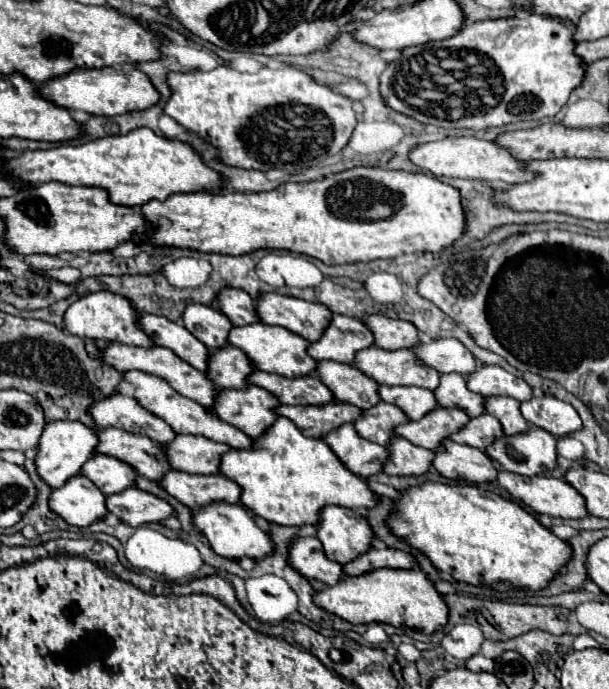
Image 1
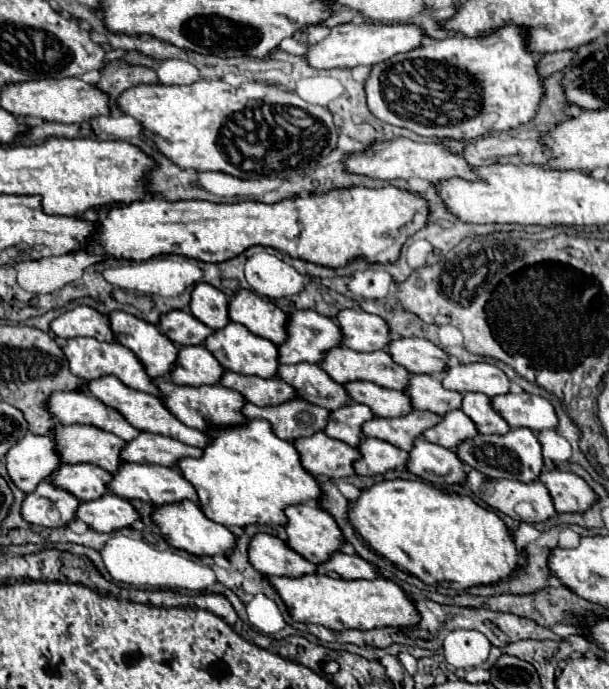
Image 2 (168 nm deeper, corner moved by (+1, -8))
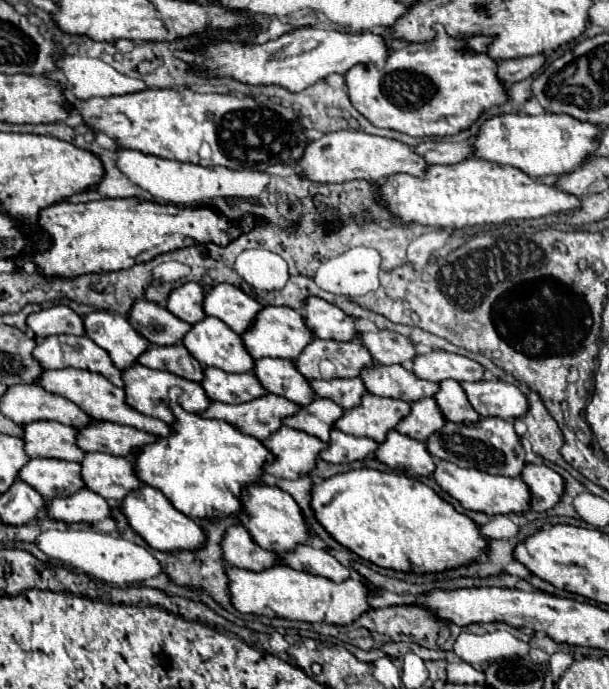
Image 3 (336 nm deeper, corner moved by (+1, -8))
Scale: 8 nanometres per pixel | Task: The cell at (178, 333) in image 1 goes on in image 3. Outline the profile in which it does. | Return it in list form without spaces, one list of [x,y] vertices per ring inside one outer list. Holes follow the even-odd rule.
[[[94,310],[82,318],[86,336],[94,340],[100,348],[104,348],[116,368],[130,368],[130,364],[138,364],[134,356],[138,352],[146,352],[152,348],[148,340],[142,340],[138,332],[134,332],[132,324],[124,316],[112,316],[104,310]]]

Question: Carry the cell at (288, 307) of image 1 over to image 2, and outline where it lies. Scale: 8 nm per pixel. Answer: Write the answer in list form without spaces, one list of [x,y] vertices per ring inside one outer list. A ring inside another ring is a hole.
[[[240,290],[230,302],[230,320],[244,324],[252,334],[272,340],[276,346],[288,338],[286,326],[290,316],[252,290]]]

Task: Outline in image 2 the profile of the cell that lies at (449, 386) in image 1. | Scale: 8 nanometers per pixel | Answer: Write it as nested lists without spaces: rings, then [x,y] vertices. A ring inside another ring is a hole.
[[[412,374],[406,394],[412,398],[416,410],[428,410],[444,416],[452,410],[462,408],[462,394],[444,388],[438,376]]]

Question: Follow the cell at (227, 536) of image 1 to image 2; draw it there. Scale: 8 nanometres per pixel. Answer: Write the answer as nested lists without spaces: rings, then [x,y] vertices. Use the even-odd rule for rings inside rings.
[[[190,500],[170,506],[158,506],[152,518],[158,524],[160,534],[166,538],[166,542],[178,550],[186,550],[196,556],[230,556],[236,548],[236,536],[226,526],[210,520],[202,512],[202,508]]]

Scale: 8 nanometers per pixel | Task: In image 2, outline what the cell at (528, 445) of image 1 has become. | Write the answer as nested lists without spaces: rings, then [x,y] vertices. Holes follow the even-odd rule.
[[[512,428],[506,436],[478,434],[476,438],[462,442],[456,448],[456,454],[464,464],[468,464],[470,468],[474,468],[490,478],[510,478],[510,480],[520,480],[526,484],[536,482],[544,468],[542,446],[540,446],[538,438],[534,436],[534,432],[528,428]]]

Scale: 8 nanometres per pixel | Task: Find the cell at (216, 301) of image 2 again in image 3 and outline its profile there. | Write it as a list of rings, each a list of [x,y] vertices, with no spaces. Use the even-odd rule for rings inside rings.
[[[186,282],[168,294],[166,308],[180,320],[188,324],[196,324],[198,320],[206,318],[206,314],[202,312],[202,296],[204,290],[200,288],[200,284]]]

